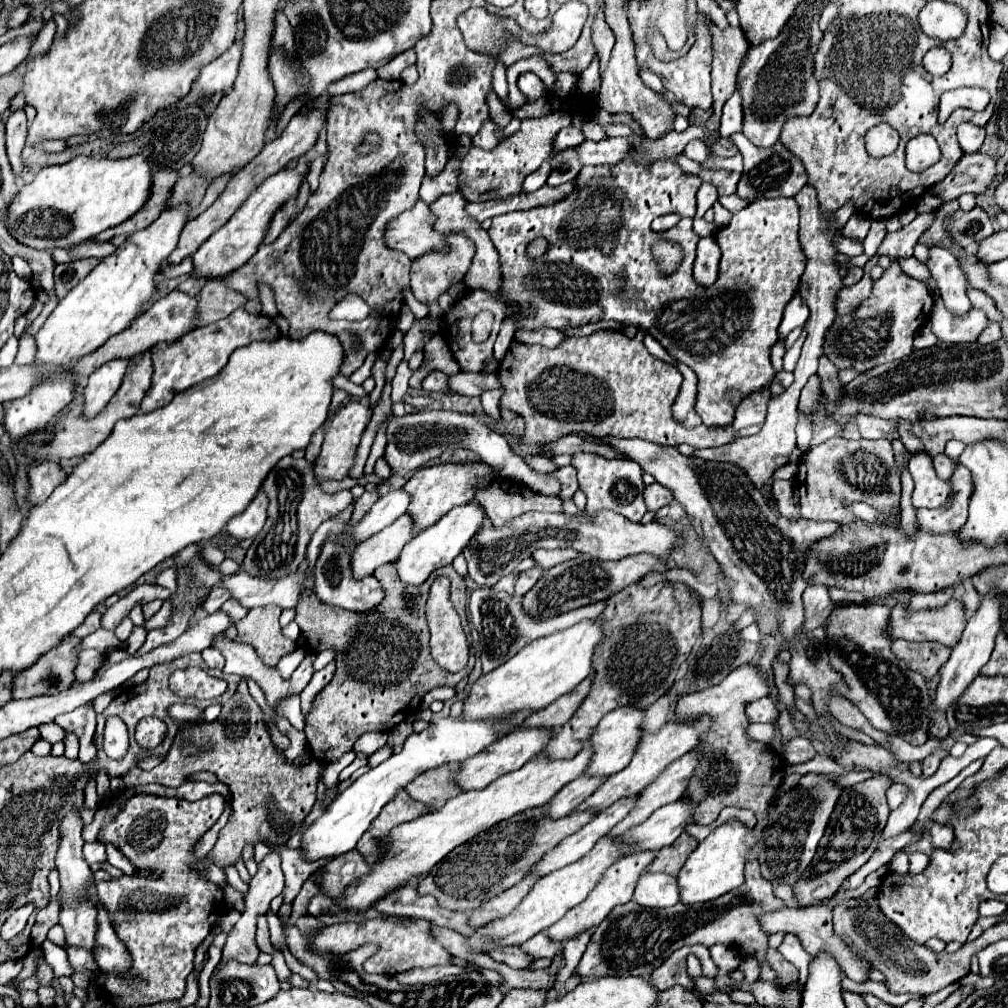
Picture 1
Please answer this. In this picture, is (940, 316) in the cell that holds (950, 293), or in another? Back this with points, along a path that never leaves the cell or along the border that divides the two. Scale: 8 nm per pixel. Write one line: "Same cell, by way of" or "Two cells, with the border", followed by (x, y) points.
Two cells, with the border (939, 295), (940, 298), (943, 299), (943, 301), (945, 302), (945, 305), (955, 315), (963, 316), (964, 314), (967, 314), (972, 308)

